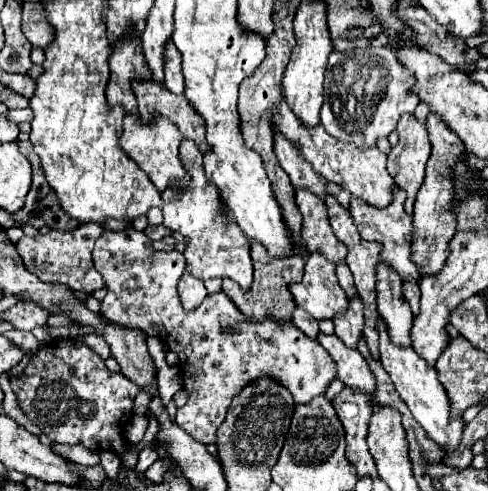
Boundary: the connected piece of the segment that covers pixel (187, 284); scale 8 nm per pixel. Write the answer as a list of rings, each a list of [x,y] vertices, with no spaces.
[[[184,272],[178,282],[178,294],[184,310],[196,310],[208,296],[204,284],[200,280],[194,280],[194,276],[188,276],[188,272]]]

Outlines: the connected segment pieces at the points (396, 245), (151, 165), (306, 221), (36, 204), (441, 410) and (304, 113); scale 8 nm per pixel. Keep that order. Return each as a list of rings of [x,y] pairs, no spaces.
[[[398,188],[398,192],[394,192],[394,200],[388,208],[370,208],[368,204],[362,204],[362,200],[358,198],[352,198],[350,202],[350,214],[354,218],[354,224],[360,232],[360,236],[364,240],[374,240],[374,242],[380,242],[382,244],[382,252],[380,252],[380,258],[382,262],[386,262],[394,272],[398,272],[400,276],[412,276],[416,280],[422,280],[422,272],[418,270],[418,266],[412,262],[412,232],[414,232],[414,226],[412,226],[412,218],[406,216],[404,212],[404,200],[406,200],[406,194]]]
[[[134,116],[124,118],[124,134],[120,136],[120,146],[138,164],[138,168],[148,174],[158,192],[164,192],[166,188],[180,190],[188,184],[188,174],[178,158],[180,142],[182,134],[174,124],[170,124],[170,120],[154,120],[152,124],[144,124],[142,120],[134,120]]]
[[[296,190],[296,206],[302,212],[302,248],[306,248],[308,254],[322,252],[332,264],[340,264],[346,260],[346,246],[334,236],[330,222],[328,222],[328,210],[326,204],[318,198],[314,198],[312,192]]]
[[[18,140],[18,148],[32,164],[32,186],[26,196],[24,208],[14,212],[16,224],[30,224],[38,230],[42,226],[50,226],[54,230],[66,230],[66,232],[74,230],[78,222],[66,216],[62,208],[58,208],[58,200],[54,200],[54,192],[50,192],[50,186],[46,184],[40,158],[34,154],[32,144],[28,140],[26,142]]]
[[[378,320],[378,334],[380,334],[380,364],[390,374],[400,398],[410,408],[414,420],[424,428],[430,440],[434,440],[438,446],[444,448],[444,456],[450,456],[458,450],[464,434],[466,422],[462,418],[452,418],[452,402],[448,398],[448,392],[444,390],[442,382],[438,380],[438,372],[434,366],[428,366],[422,356],[414,352],[414,348],[400,348],[390,342],[386,336],[386,326],[382,320]]]
[[[306,2],[300,4],[294,18],[294,32],[296,32],[296,46],[292,50],[290,64],[286,66],[282,90],[288,106],[300,118],[302,126],[316,128],[320,124],[320,106],[322,106],[322,82],[324,70],[328,64],[328,56],[332,52],[332,42],[328,34],[326,14],[322,2]]]

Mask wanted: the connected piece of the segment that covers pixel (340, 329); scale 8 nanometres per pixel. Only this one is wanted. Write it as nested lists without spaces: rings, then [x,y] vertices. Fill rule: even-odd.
[[[360,298],[350,300],[350,308],[346,310],[346,316],[334,316],[334,334],[350,348],[358,348],[358,342],[362,340],[362,330],[364,330],[364,312],[362,312],[362,302]]]

